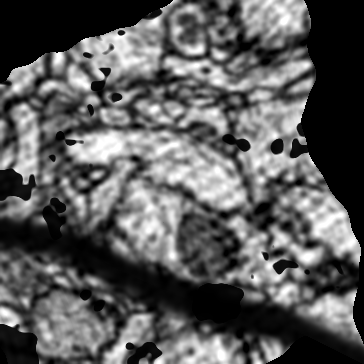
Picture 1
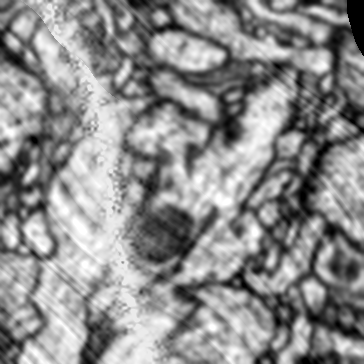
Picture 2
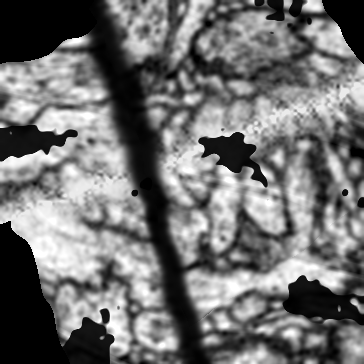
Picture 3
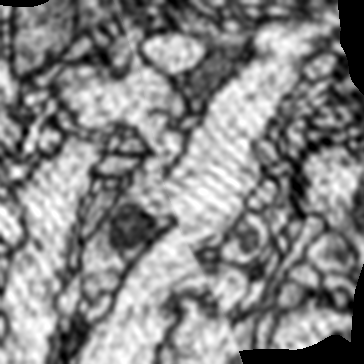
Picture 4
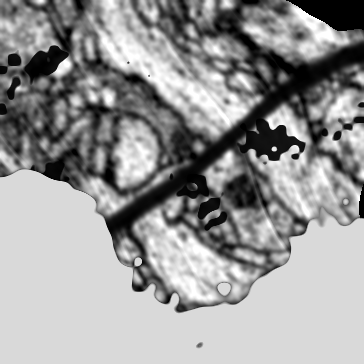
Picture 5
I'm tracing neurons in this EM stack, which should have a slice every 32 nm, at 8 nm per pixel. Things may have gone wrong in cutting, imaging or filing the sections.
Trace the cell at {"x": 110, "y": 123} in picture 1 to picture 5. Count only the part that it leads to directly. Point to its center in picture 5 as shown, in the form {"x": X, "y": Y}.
{"x": 243, "y": 80}

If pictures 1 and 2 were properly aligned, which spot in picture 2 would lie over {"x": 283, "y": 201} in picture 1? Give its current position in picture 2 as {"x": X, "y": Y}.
{"x": 162, "y": 309}

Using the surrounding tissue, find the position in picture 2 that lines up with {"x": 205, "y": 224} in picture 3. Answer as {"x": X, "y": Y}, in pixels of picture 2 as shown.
{"x": 171, "y": 106}

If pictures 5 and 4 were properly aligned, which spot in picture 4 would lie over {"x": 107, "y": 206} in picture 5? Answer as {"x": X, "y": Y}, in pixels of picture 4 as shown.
{"x": 134, "y": 79}

